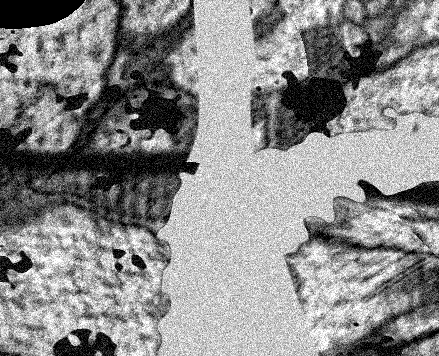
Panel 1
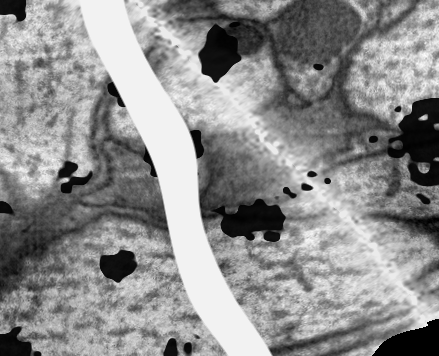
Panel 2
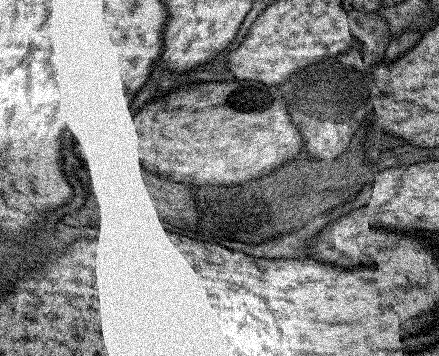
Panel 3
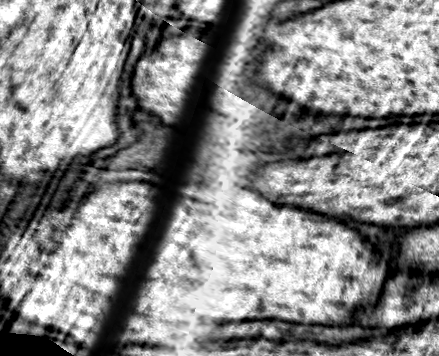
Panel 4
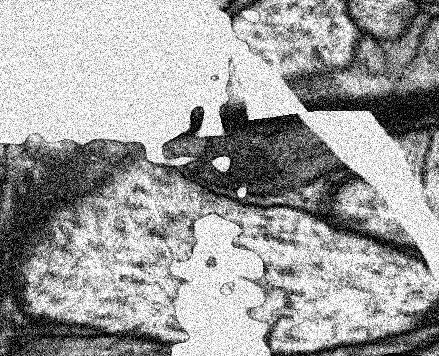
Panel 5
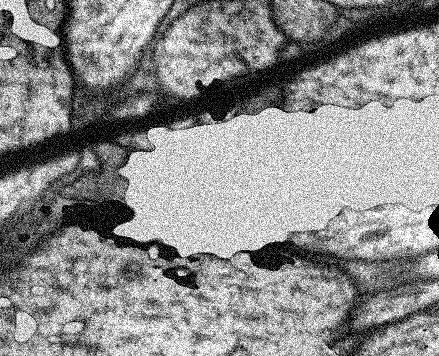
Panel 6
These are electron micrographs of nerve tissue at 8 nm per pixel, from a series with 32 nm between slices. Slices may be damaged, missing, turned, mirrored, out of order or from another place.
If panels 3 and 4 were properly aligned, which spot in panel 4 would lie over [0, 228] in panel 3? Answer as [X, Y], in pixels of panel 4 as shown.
[11, 165]

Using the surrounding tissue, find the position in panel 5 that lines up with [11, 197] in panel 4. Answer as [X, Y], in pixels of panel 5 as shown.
[31, 172]

